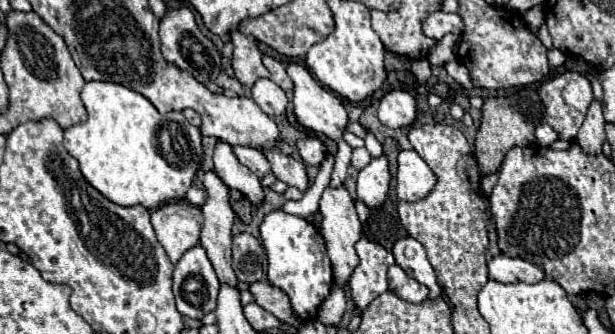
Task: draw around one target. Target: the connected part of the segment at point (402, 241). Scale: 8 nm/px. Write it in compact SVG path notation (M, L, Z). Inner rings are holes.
M407 236L407 238L399 238L393 246L393 256L395 262L409 272L417 282L425 284L429 288L429 298L441 298L443 288L437 284L437 276L433 266L429 264L427 256L425 256L425 248L421 242L417 242L415 238Z

